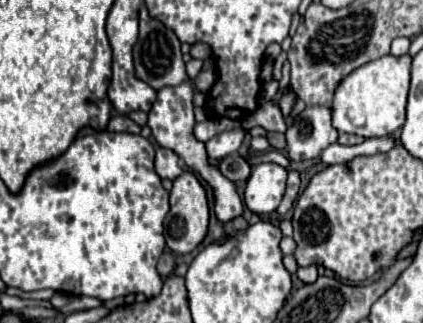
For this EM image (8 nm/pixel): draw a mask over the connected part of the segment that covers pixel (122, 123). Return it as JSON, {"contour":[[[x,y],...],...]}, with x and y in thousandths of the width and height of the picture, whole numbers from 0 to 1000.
{"contour":[[[267,353],[267,365],[258,372],[258,402],[262,409],[305,409],[305,415],[329,415],[333,390],[319,384],[310,365],[291,359],[291,353]]]}

